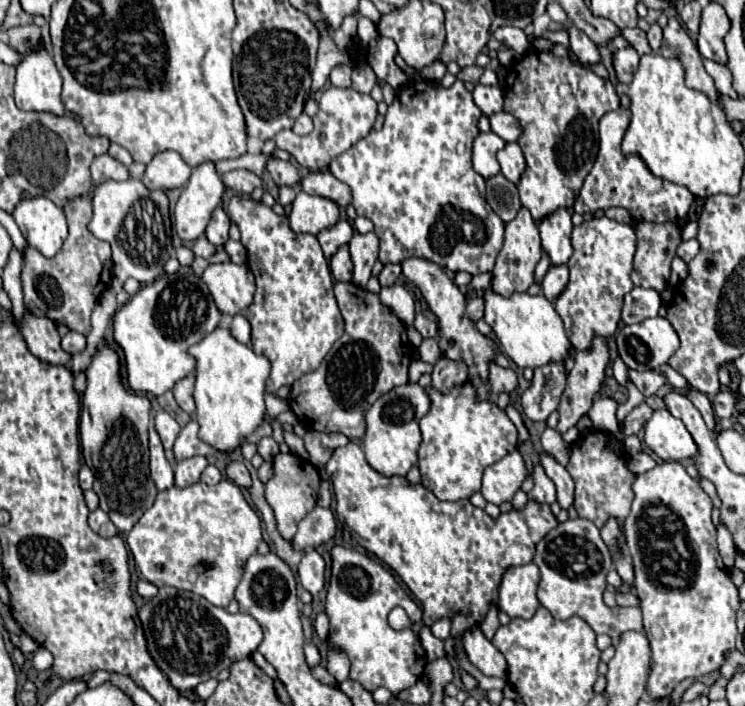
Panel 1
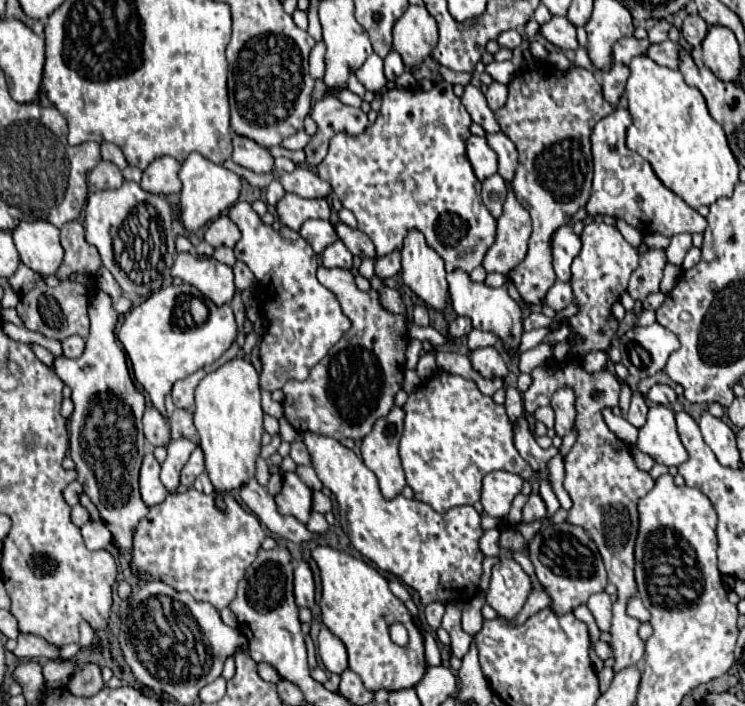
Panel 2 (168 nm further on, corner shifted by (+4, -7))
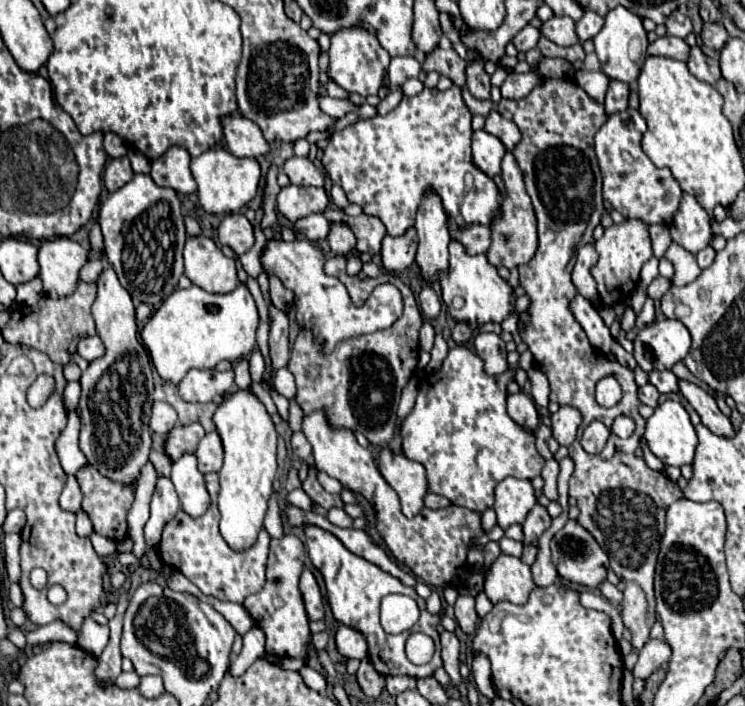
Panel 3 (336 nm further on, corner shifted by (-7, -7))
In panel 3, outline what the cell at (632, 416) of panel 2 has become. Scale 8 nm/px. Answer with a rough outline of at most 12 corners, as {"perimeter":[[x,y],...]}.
{"perimeter":[[651,383],[639,387],[639,399],[657,407],[659,391]]}

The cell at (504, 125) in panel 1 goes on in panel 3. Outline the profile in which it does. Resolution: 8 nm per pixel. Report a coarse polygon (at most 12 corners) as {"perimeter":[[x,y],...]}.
{"perimeter":[[479,53],[467,73],[467,89],[475,99],[489,99],[491,83]]}

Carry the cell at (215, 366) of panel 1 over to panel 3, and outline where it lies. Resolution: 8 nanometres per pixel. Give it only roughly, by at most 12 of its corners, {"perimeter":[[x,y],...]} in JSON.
{"perimeter":[[249,389],[221,401],[219,531],[245,551],[263,529],[277,431]]}

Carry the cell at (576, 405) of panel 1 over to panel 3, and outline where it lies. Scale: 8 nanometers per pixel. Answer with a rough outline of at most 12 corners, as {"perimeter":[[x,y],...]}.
{"perimeter":[[561,407],[551,415],[553,437],[569,447],[577,437],[581,413]]}

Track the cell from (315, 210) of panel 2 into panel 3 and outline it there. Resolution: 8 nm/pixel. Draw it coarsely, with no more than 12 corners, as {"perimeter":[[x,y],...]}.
{"perimeter":[[287,185],[277,193],[277,209],[291,223],[323,213],[323,187]]}

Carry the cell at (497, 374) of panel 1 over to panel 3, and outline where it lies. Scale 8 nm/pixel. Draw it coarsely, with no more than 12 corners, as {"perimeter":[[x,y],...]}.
{"perimeter":[[479,333],[475,351],[485,373],[507,371],[505,341],[497,333]]}

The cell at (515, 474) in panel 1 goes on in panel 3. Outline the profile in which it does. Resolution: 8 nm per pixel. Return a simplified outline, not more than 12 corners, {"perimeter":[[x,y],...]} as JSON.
{"perimeter":[[505,477],[495,489],[497,525],[521,525],[535,503],[531,481]]}

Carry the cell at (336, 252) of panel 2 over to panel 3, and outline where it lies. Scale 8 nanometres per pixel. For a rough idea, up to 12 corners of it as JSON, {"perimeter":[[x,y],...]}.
{"perimeter":[[331,223],[327,243],[335,255],[355,249],[347,223]]}

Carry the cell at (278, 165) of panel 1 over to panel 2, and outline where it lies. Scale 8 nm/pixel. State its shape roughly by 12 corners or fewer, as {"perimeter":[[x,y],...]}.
{"perimeter":[[234,135],[232,161],[254,173],[270,173],[268,149]]}

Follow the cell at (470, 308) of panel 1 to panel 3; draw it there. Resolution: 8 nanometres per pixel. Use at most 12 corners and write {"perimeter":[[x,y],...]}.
{"perimeter":[[457,323],[451,337],[457,345],[473,337],[467,323]]}

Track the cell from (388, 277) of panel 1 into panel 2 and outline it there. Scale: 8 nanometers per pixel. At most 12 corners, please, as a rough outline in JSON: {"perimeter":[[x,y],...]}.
{"perimeter":[[398,251],[376,259],[378,279],[400,271]]}

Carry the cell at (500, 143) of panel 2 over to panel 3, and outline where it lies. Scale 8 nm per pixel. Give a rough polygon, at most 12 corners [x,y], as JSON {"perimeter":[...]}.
{"perimeter":[[495,109],[485,117],[487,133],[513,151],[521,133]]}

